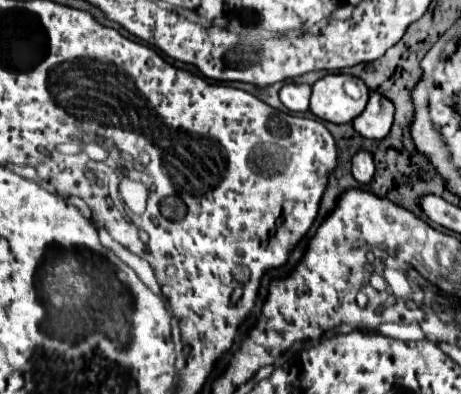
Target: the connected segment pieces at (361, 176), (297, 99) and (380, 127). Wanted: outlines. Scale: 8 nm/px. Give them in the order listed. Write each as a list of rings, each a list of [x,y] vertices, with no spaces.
[[[358,151],[352,157],[352,175],[360,185],[368,185],[374,177],[374,161],[368,151]]]
[[[286,83],[280,89],[280,101],[284,103],[286,109],[290,109],[294,113],[308,111],[308,105],[310,105],[310,85]]]
[[[370,93],[366,109],[352,121],[352,127],[366,139],[384,139],[390,133],[394,105],[378,93]]]

